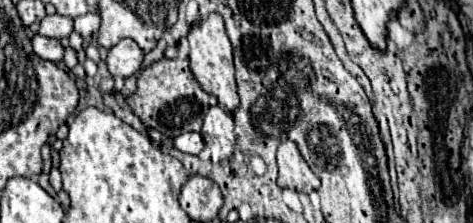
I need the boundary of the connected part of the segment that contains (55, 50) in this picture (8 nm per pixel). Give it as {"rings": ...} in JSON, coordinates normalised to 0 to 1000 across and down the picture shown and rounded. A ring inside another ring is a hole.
{"rings":[[[72,157],[68,166],[68,202],[72,202],[72,238],[97,274],[123,283],[135,256],[135,211],[127,202],[123,175],[106,175],[106,166],[89,166],[89,157]]]}

